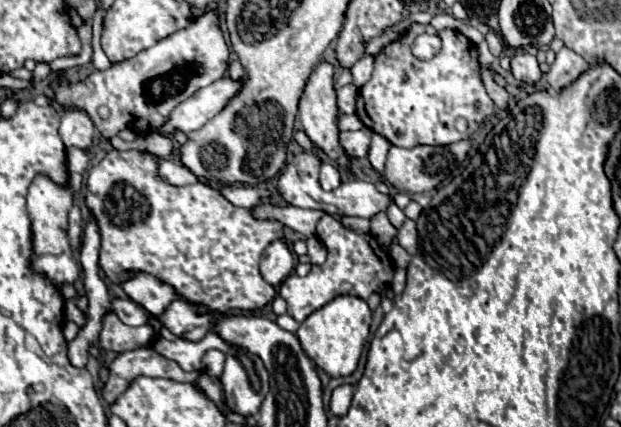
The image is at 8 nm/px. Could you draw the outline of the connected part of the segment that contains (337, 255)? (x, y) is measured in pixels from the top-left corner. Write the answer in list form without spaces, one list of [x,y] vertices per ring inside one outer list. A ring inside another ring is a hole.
[[[328,214],[322,216],[322,220],[318,222],[316,236],[326,246],[326,252],[328,252],[326,262],[320,266],[312,266],[312,270],[304,278],[290,274],[280,286],[280,296],[286,300],[288,314],[296,322],[304,322],[308,318],[308,314],[322,308],[336,296],[352,294],[352,296],[366,300],[374,292],[384,294],[384,290],[392,284],[394,266],[392,266],[388,252],[376,242],[374,236],[356,234],[356,240],[352,240],[352,234],[354,234],[352,230],[346,230],[336,218],[332,218]]]

